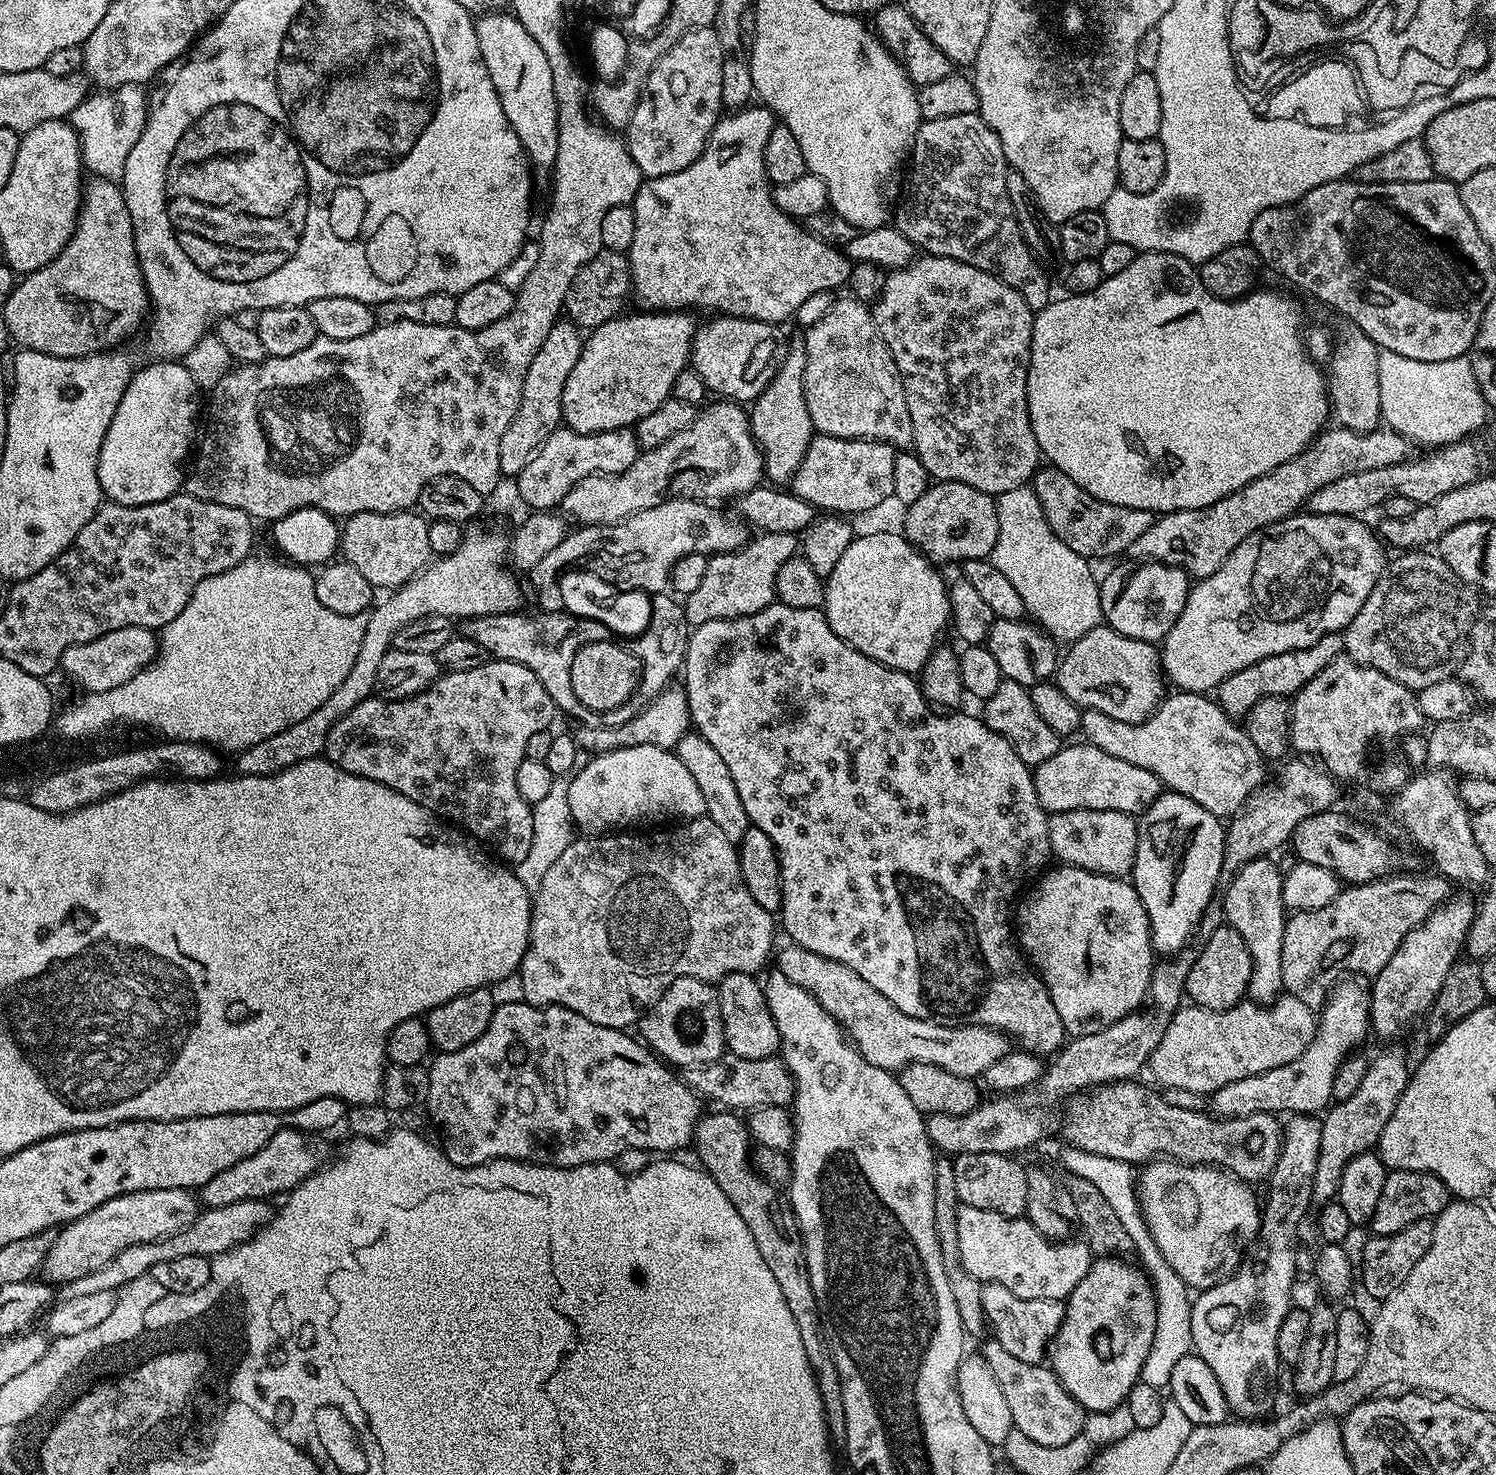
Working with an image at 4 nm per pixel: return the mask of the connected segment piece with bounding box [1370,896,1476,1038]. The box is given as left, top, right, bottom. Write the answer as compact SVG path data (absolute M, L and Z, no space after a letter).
M1458 896L1445 901L1403 939L1390 962L1377 974L1370 988L1371 1031L1382 1038L1399 1034L1414 1018L1425 1015L1441 989L1449 970L1467 943L1476 908Z

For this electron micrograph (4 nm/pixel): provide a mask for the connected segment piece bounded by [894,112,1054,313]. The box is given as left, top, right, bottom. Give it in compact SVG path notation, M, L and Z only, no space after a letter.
M975 112L952 117L925 119L916 132L912 147L910 167L906 172L906 191L894 212L894 227L921 253L929 256L945 256L958 262L972 264L978 270L997 276L1010 286L1032 307L1033 313L1042 311L1053 299L1052 284L1032 247L1024 241L1022 230L1006 190L1008 160L998 142L998 134Z

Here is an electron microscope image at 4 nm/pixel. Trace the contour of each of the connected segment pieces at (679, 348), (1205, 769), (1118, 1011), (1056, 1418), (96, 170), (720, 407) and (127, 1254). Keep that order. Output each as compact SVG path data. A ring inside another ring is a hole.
M644 310L639 314L641 316L617 315L587 333L580 345L578 362L574 362L574 370L570 370L570 378L566 378L562 390L560 418L563 427L578 434L631 429L639 420L646 418L646 414L662 406L662 402L671 397L674 378L678 378L678 374L689 367L697 321L692 321L688 317L691 315L684 310Z
M1176 690L1171 694L1152 715L1137 724L1116 721L1110 714L1102 714L1102 710L1081 711L1079 731L1098 750L1106 750L1106 754L1114 754L1114 758L1122 758L1130 766L1142 766L1142 770L1153 772L1167 791L1198 802L1215 816L1236 816L1265 783L1265 761L1248 741L1243 727L1228 717L1215 699L1198 692Z
M1060 866L1057 872L1047 872L1039 877L1040 888L1034 889L1032 896L1025 895L1019 901L1018 930L1019 933L1021 930L1024 934L1036 934L1044 928L1048 933L1044 937L1032 937L1030 942L1034 946L1026 954L1030 960L1032 958L1035 971L1048 987L1065 1033L1072 1038L1098 1034L1098 1030L1118 1022L1123 1016L1133 1015L1139 1009L1136 1007L1145 1003L1154 967L1148 915L1127 879L1101 876L1098 872L1071 866Z
M988 1338L985 1342L982 1355L986 1366L990 1366L990 1374L998 1378L1002 1394L1006 1394L1006 1406L1010 1406L1015 1428L1030 1439L1050 1447L1062 1446L1083 1433L1086 1413L1079 1402L1064 1389L1051 1367L1043 1363L1018 1362L1018 1358L1014 1358L1014 1354L1009 1354L1007 1350L1002 1350L1002 1346L994 1338Z
M135 84L118 89L96 92L85 97L72 111L70 123L80 139L81 161L97 179L121 181L124 176L125 160L141 136L147 120L147 95Z
M736 402L716 403L720 404L709 403L691 426L662 442L662 446L641 451L634 466L609 476L601 474L583 480L577 488L570 490L570 494L566 494L563 511L573 521L580 520L576 522L581 525L617 524L627 516L661 504L669 495L672 479L683 472L700 471L705 476L705 486L712 488L717 501L731 501L761 487L765 479L764 454L756 444L749 413L745 409L743 412L740 409L743 407Z
M243 1200L221 1208L204 1208L199 1216L186 1226L186 1230L178 1230L178 1234L170 1234L154 1242L140 1242L134 1246L126 1246L122 1254L110 1258L106 1266L94 1270L94 1274L86 1274L86 1278L78 1278L74 1282L63 1285L59 1289L59 1299L79 1298L82 1294L115 1293L130 1282L147 1276L162 1262L171 1262L174 1258L186 1258L186 1254L198 1254L209 1258L220 1258L231 1248L252 1239L254 1233L260 1231L274 1215L271 1203L263 1200Z

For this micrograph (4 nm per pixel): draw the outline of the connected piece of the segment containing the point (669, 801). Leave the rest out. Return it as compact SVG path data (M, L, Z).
M632 744L628 748L613 748L611 752L602 752L591 757L589 764L585 769L577 771L571 777L572 785L569 788L569 804L570 814L575 827L581 833L587 834L589 837L599 836L601 834L611 833L613 830L624 830L627 824L640 824L643 820L672 820L668 822L683 822L686 820L696 820L699 816L706 813L706 801L702 798L702 790L698 790L698 785L694 782L690 770L686 770L686 766L682 766L682 762L675 754L675 751L659 748L653 744Z

